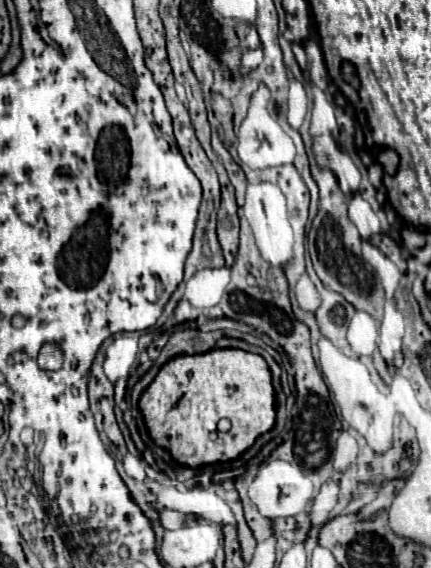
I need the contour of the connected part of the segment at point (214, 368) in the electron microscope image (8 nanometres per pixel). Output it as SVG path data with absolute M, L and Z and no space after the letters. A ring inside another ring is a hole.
M212 349L204 355L178 355L158 371L154 381L142 393L140 411L146 419L150 437L160 447L168 449L178 463L188 467L200 467L232 461L248 447L252 447L258 435L274 427L276 407L274 407L274 387L270 379L270 369L264 357L242 349ZM222 417L232 421L232 429L228 433L220 433L216 429L216 423Z

